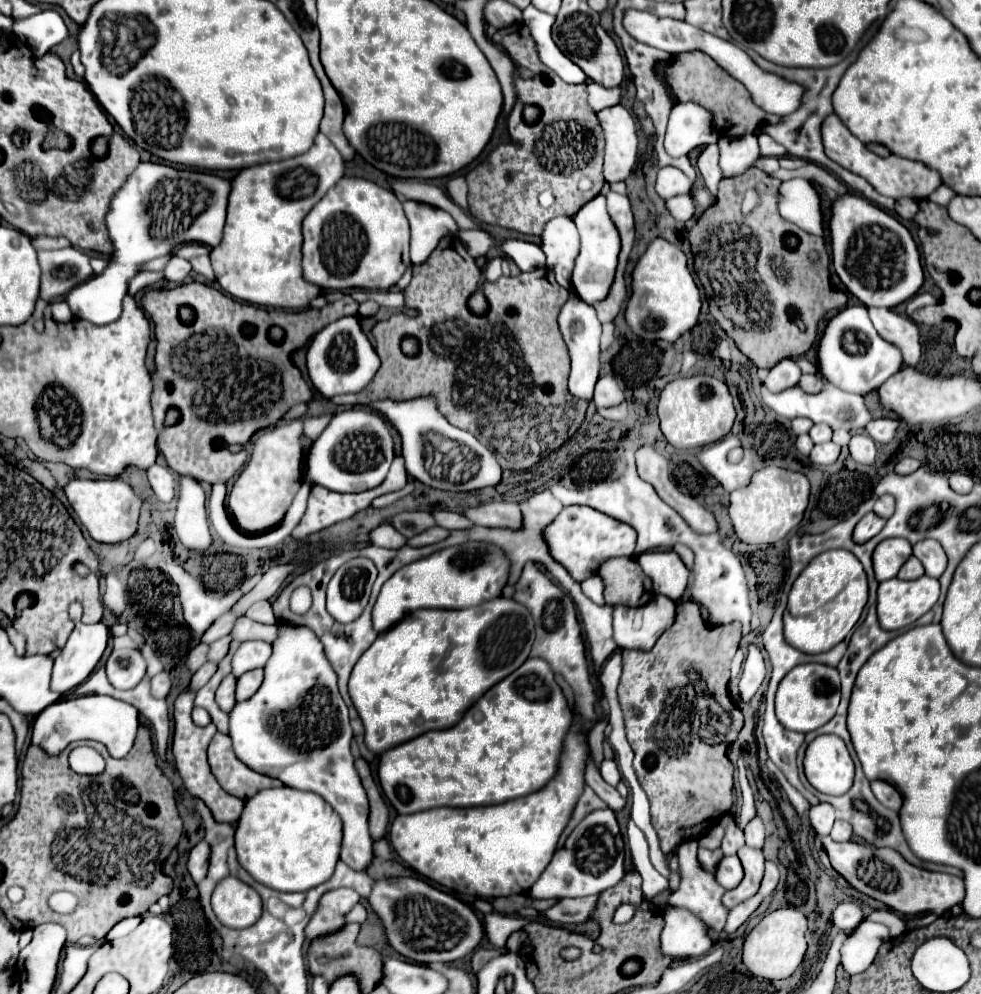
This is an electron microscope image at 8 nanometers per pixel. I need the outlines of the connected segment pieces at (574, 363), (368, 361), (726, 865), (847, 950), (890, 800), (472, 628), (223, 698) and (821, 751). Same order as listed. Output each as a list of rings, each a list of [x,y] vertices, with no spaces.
[[[571,291],[567,303],[561,307],[559,313],[559,327],[563,339],[571,353],[571,375],[569,375],[569,391],[575,399],[591,401],[593,399],[593,385],[599,377],[599,337],[601,337],[601,323],[595,315],[595,309],[581,301],[577,293]]]
[[[341,317],[329,323],[323,331],[319,331],[313,337],[307,351],[309,379],[325,399],[343,393],[359,393],[369,385],[377,369],[379,369],[379,357],[371,347],[369,339],[365,337],[365,333],[361,331],[357,317]]]
[[[731,855],[731,857],[723,857],[717,865],[717,871],[715,871],[715,879],[719,881],[719,885],[723,885],[725,889],[733,889],[741,883],[743,879],[743,867],[741,867],[741,861],[737,855]]]
[[[863,921],[841,947],[841,965],[849,975],[863,973],[875,959],[879,943],[891,939],[887,925]]]
[[[871,781],[871,789],[873,789],[873,795],[877,795],[877,801],[881,801],[885,807],[893,811],[901,807],[901,795],[893,785],[885,781]]]
[[[505,597],[487,601],[473,609],[421,609],[409,613],[397,625],[377,635],[377,641],[373,641],[373,645],[361,655],[361,661],[357,661],[353,677],[349,679],[349,695],[365,727],[365,747],[371,753],[381,755],[427,731],[453,727],[471,703],[523,665],[529,657],[533,639],[535,629],[529,611],[517,601]]]
[[[229,675],[221,681],[221,685],[217,687],[217,693],[215,693],[215,701],[225,713],[231,711],[231,707],[235,705],[235,677],[233,675]]]
[[[837,735],[815,737],[805,751],[803,759],[807,781],[825,795],[843,795],[853,785],[855,765]]]

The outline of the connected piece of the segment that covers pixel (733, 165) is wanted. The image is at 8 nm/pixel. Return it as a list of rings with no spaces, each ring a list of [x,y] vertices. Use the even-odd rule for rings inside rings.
[[[743,135],[743,137],[721,137],[717,141],[719,147],[719,165],[723,177],[737,177],[747,169],[755,167],[761,159],[761,151],[757,145],[757,135]]]

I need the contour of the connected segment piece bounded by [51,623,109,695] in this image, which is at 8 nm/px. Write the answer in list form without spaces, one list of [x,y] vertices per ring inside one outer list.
[[[77,623],[51,673],[51,691],[63,695],[87,679],[107,647],[107,627],[103,623]]]

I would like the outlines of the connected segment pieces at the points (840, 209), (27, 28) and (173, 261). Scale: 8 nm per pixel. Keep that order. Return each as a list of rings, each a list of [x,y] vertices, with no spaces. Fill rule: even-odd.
[[[843,193],[831,203],[833,267],[843,285],[867,307],[895,307],[911,299],[923,285],[923,267],[911,233],[889,213],[863,199]],[[853,237],[853,251],[851,251]]]
[[[41,11],[33,17],[13,19],[13,33],[31,47],[33,53],[45,53],[57,43],[69,39],[69,29],[61,25],[57,11]]]
[[[173,255],[165,267],[165,279],[167,281],[181,283],[189,273],[191,273],[191,263],[187,259],[177,257],[177,255]]]

